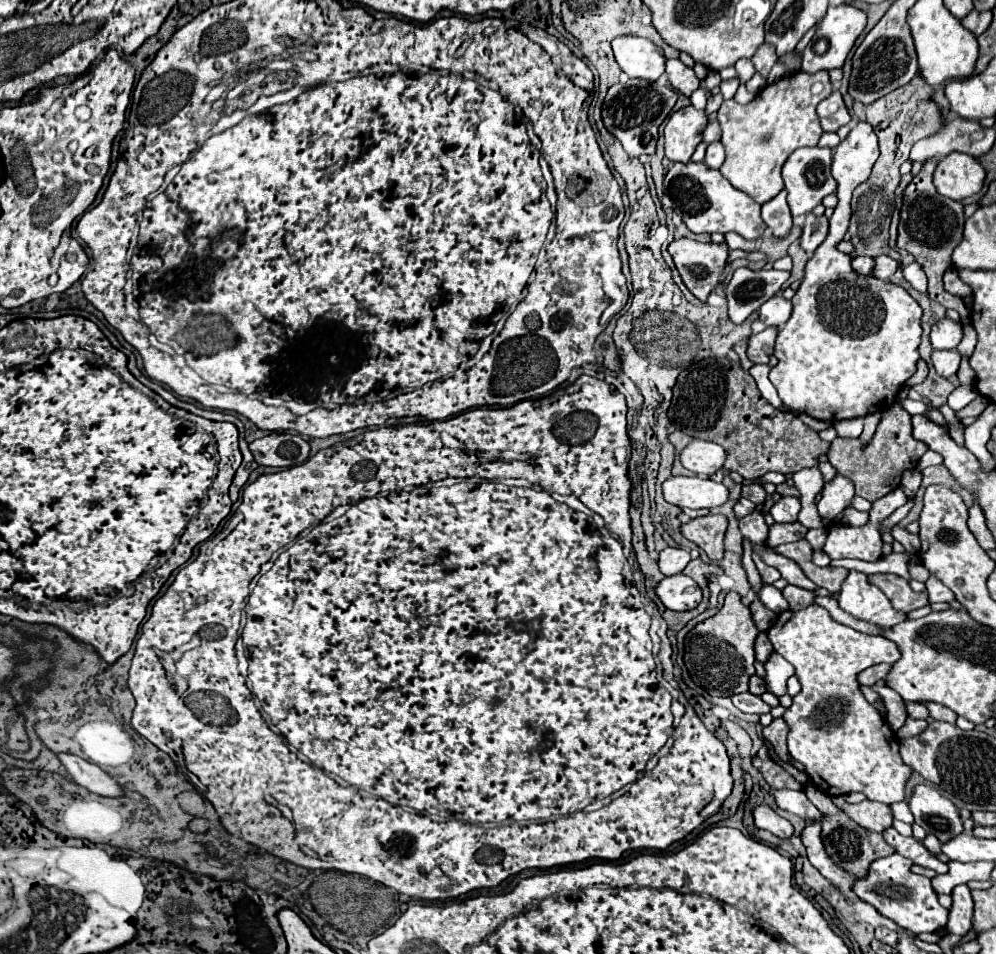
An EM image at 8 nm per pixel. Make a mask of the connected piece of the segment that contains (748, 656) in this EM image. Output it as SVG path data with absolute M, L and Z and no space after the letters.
M728 592L724 606L708 620L696 624L684 640L684 664L692 682L704 688L710 696L734 696L748 690L748 680L754 674L754 640L758 628L752 622L748 606L742 604L738 592Z

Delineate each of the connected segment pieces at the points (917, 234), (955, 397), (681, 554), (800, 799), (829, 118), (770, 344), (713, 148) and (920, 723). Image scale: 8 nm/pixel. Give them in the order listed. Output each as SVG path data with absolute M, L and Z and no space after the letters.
M938 158L926 160L922 164L922 170L906 186L902 210L900 210L900 226L898 226L898 242L896 244L898 244L898 248L912 254L914 260L924 268L924 272L928 276L928 296L934 302L942 304L944 308L954 308L960 314L960 322L968 324L970 322L970 310L966 308L962 298L948 294L942 286L942 274L952 266L952 250L962 240L964 212L962 212L960 202L938 194L934 180L932 180L936 166L938 166Z
M974 384L958 386L948 397L947 404L952 410L960 410L960 408L968 406L976 396L980 396L980 392L976 390Z
M664 548L660 552L660 560L658 560L658 566L662 570L664 576L674 576L674 574L680 574L686 564L690 562L690 554L686 550L680 550L680 548Z
M784 788L784 790L776 790L774 792L776 796L776 804L790 812L790 814L796 814L800 816L802 820L822 820L822 812L818 812L818 808L814 808L814 804L806 798L806 794L800 790L790 790L790 788Z
M834 90L828 98L824 98L820 102L816 112L818 112L824 132L836 132L840 126L846 126L850 122L850 114L848 114L842 94L838 90Z
M768 326L764 332L750 336L750 342L748 342L748 358L754 364L768 364L770 362L770 356L774 352L776 334L778 334L778 328L776 326L774 328Z
M712 142L706 150L706 158L704 162L710 166L710 168L720 168L720 164L724 162L726 154L724 154L724 146L720 142Z
M908 718L906 724L896 732L898 738L910 738L910 736L918 736L922 730L926 728L926 720L914 720L914 718Z

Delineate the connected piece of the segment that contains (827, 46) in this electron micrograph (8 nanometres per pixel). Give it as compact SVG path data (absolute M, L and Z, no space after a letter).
M840 4L840 6L830 6L826 16L818 22L816 34L812 36L810 44L806 46L802 54L802 70L808 74L816 74L820 70L832 70L832 68L842 68L848 52L852 50L856 38L862 34L866 26L866 14L858 10L856 6L850 4Z

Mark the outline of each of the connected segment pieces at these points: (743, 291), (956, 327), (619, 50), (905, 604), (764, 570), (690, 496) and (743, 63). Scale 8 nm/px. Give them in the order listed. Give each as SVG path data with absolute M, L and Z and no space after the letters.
M738 268L732 276L732 280L726 284L726 300L728 300L728 316L734 324L742 324L752 312L756 312L770 296L774 296L782 284L790 278L790 272L780 270L760 270L752 272L750 268Z
M944 318L932 326L930 340L932 340L932 348L936 350L954 350L962 340L962 324Z
M618 36L612 40L618 66L630 78L658 80L664 74L664 52L654 42L636 36Z
M872 574L870 582L890 598L896 610L912 612L928 604L928 592L914 592L910 584L896 574Z
M754 552L754 562L756 562L756 568L758 568L758 572L760 572L760 576L762 576L762 580L764 580L766 584L772 584L772 582L776 582L776 580L780 578L780 572L778 572L776 568L764 564L764 560L760 558L758 552Z
M670 476L664 484L666 502L680 508L714 508L728 500L728 488L710 478Z
M738 60L734 68L738 70L738 74L740 74L740 82L742 82L742 84L746 84L746 82L754 76L754 72L756 72L756 70L754 70L754 64L752 64L750 60Z

